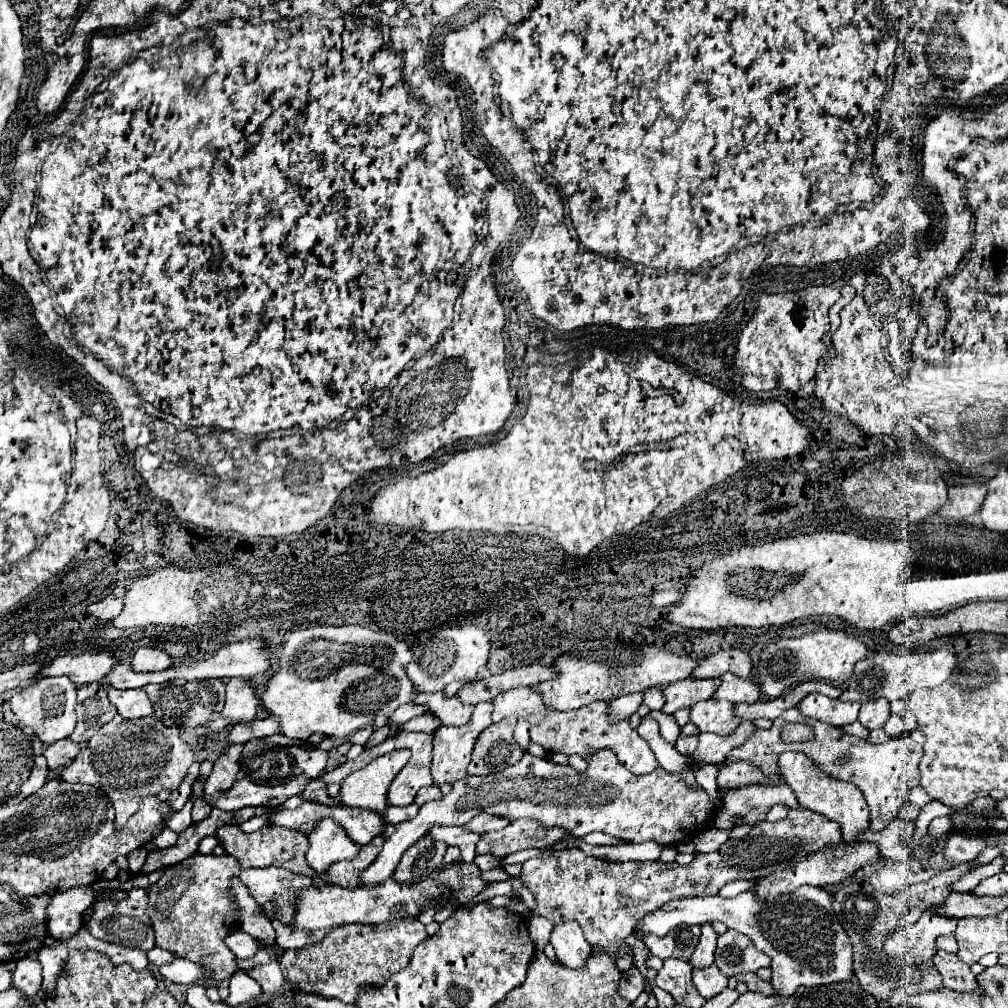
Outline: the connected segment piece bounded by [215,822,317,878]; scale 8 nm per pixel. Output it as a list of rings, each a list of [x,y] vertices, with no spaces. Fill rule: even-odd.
[[[265,824],[263,828],[259,828],[253,834],[245,834],[241,832],[239,826],[223,826],[215,832],[215,838],[219,840],[219,844],[225,848],[227,854],[231,854],[233,858],[237,858],[237,862],[243,868],[265,868],[265,866],[279,866],[285,870],[291,870],[295,874],[303,874],[309,877],[317,877],[317,874],[311,869],[306,860],[306,852],[309,848],[307,835],[303,832],[295,832],[289,828],[283,828],[279,824]]]

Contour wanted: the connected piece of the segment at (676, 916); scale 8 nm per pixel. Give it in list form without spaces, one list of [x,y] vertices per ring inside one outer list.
[[[803,886],[775,900],[757,900],[755,892],[743,892],[735,898],[705,896],[671,900],[657,912],[645,916],[635,932],[645,936],[653,932],[665,936],[679,924],[723,922],[729,928],[747,934],[757,948],[771,956],[771,986],[779,996],[793,996],[799,986],[821,986],[845,982],[853,976],[853,948],[849,936],[833,910],[833,892],[821,886]]]

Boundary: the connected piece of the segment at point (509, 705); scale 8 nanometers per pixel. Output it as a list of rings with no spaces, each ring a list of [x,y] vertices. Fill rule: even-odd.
[[[517,686],[509,692],[503,692],[495,700],[493,722],[499,722],[507,716],[525,716],[531,722],[531,740],[541,744],[547,752],[563,752],[567,756],[579,754],[581,758],[589,748],[611,748],[619,760],[633,772],[633,774],[649,774],[657,768],[657,758],[649,744],[639,738],[639,734],[631,728],[629,718],[621,718],[617,722],[609,720],[609,706],[607,702],[595,702],[585,708],[559,712],[551,710],[543,704],[543,696],[535,686]]]

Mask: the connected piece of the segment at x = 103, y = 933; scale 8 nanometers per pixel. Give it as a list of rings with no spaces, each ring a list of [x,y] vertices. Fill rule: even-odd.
[[[133,888],[129,892],[129,896],[125,900],[119,900],[117,906],[113,906],[113,900],[99,900],[93,904],[93,914],[83,920],[83,926],[91,932],[91,936],[103,940],[103,942],[117,942],[117,944],[129,944],[129,946],[137,946],[141,950],[151,950],[155,946],[155,934],[153,928],[149,924],[149,918],[145,914],[145,890],[143,888]]]

